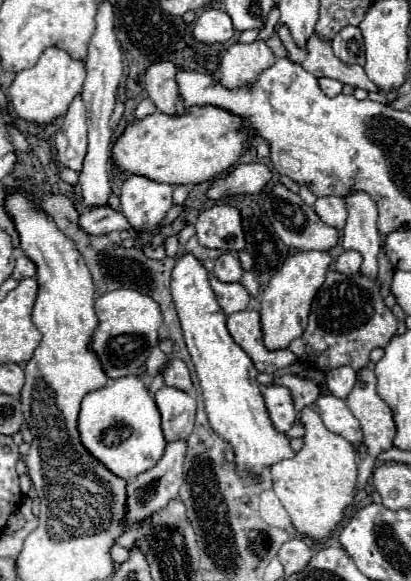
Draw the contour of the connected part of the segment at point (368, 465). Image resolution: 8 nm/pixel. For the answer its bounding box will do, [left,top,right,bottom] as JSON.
[347,368,395,492]

